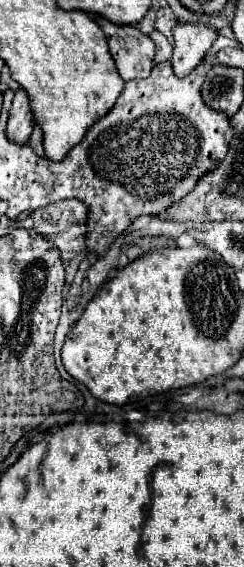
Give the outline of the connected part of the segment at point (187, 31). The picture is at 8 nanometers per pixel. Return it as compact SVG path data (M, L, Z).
M176 23L172 67L178 77L188 75L206 55L210 45L218 39L218 31L212 25L202 23Z

